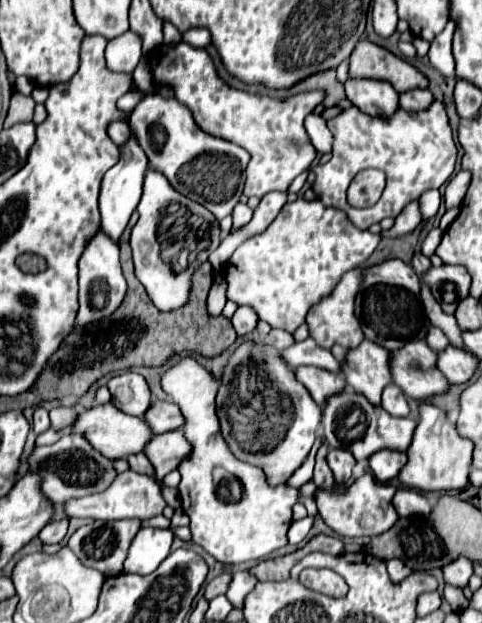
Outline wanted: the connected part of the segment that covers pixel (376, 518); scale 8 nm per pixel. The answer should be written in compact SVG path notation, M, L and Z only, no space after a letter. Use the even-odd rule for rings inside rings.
M363 473L341 493L317 489L315 503L317 503L319 515L323 517L323 521L341 537L363 537L363 535L375 537L379 533L385 533L387 529L391 529L391 525L395 525L395 521L399 519L397 511L393 509L393 503L391 503L395 489L397 487L393 483L375 481L375 477L371 473Z

